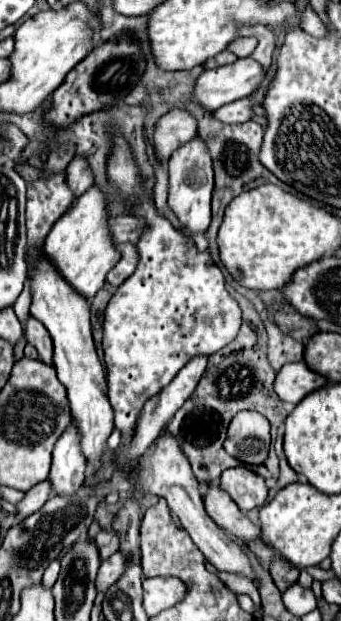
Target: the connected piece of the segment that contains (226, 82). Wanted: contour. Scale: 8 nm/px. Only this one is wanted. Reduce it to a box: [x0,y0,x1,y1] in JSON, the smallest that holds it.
[194,59,264,113]

